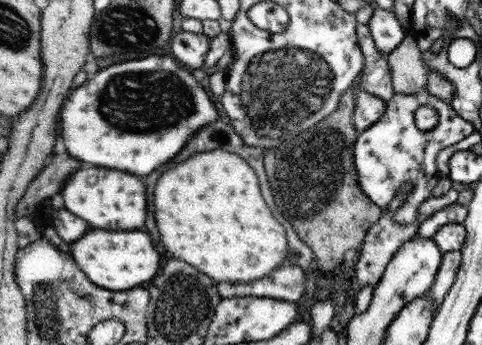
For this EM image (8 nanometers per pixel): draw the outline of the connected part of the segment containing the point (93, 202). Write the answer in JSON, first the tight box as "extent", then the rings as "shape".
{"extent":[60,168,147,232],"shape":[[[89,168],[75,172],[75,176],[65,182],[67,184],[63,184],[60,191],[64,197],[64,208],[87,220],[93,228],[115,232],[143,228],[147,218],[147,186],[139,176],[107,168]]]}

